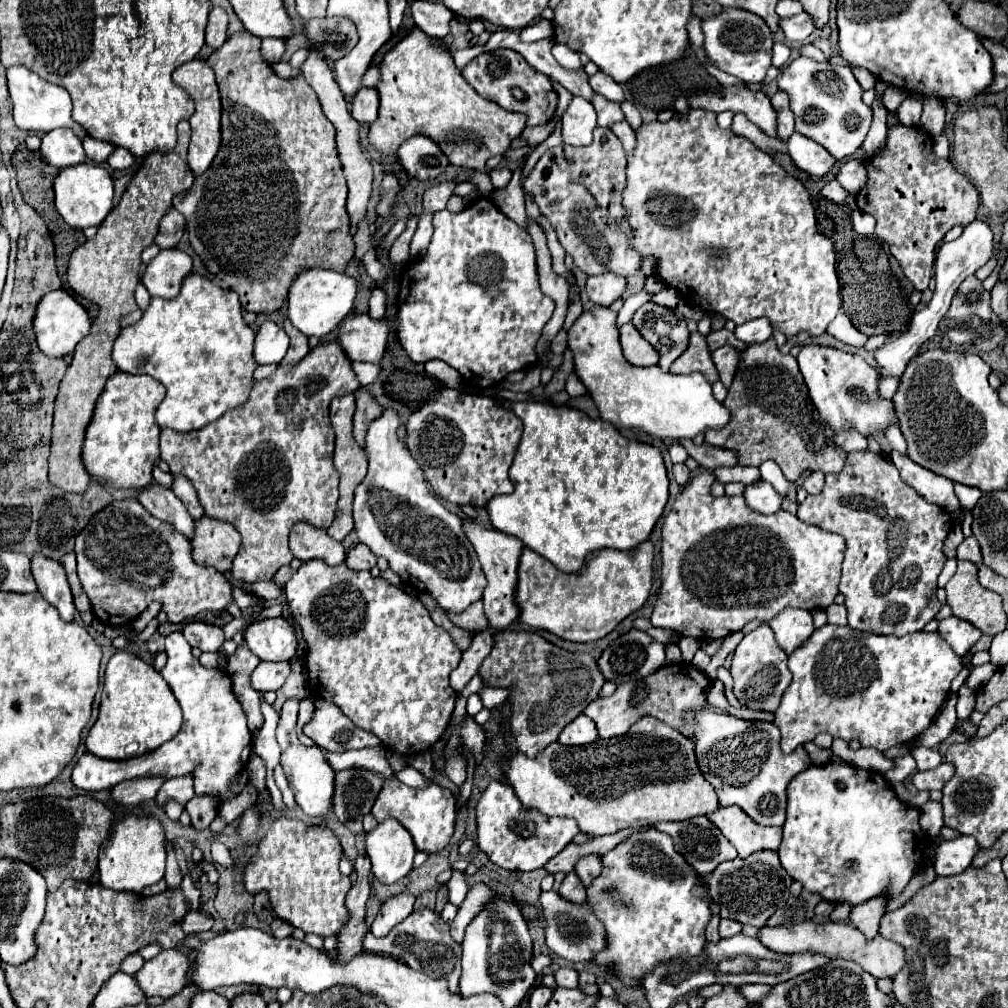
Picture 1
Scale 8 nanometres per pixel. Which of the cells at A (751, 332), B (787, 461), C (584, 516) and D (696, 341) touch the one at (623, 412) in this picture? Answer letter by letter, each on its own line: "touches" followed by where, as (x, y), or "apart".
A: apart
B: touches (726, 423)
C: touches (608, 422)
D: touches (692, 372)

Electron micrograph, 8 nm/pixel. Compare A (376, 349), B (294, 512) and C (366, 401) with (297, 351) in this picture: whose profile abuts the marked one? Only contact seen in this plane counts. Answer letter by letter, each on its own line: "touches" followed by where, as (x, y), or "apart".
A: apart
B: touches (297, 362)
C: apart

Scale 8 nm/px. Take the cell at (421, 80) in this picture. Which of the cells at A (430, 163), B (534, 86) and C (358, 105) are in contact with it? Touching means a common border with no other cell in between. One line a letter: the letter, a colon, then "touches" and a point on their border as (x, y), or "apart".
A: touches (428, 138)
B: touches (491, 100)
C: touches (378, 105)

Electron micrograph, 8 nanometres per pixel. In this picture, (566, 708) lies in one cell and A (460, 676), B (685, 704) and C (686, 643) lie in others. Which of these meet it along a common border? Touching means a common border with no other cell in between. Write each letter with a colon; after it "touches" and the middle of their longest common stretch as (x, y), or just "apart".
A: touches (488, 654)
B: touches (588, 704)
C: apart

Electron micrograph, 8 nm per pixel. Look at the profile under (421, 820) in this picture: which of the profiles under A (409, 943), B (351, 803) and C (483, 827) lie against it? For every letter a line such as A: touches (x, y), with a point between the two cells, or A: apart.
A: apart
B: touches (376, 795)
C: apart

